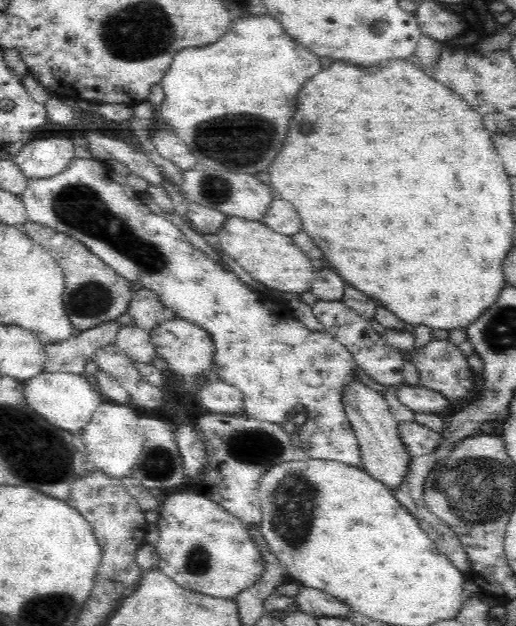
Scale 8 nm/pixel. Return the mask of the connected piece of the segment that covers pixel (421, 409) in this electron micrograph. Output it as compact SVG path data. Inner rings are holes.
M406 386L396 391L397 401L415 413L436 413L449 407L449 399L427 387Z

